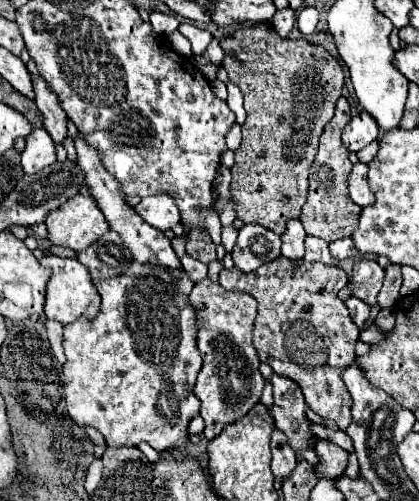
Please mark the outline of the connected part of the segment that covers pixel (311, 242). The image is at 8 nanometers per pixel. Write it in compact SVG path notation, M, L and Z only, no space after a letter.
M306 236L304 260L308 260L308 262L322 262L322 264L328 264L328 266L336 264L336 258L330 254L328 244L322 238L316 238L316 236Z

